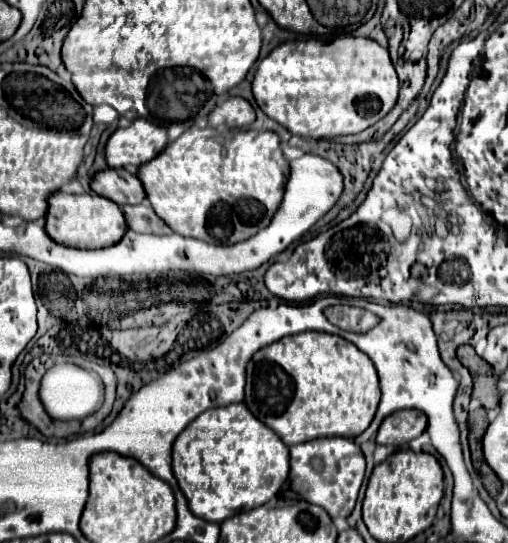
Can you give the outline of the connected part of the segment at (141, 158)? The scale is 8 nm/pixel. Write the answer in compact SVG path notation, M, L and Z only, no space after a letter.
M136 119L130 127L116 129L106 143L108 167L142 165L162 153L168 145L168 131L148 119Z

